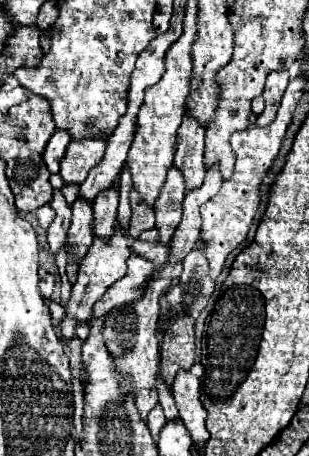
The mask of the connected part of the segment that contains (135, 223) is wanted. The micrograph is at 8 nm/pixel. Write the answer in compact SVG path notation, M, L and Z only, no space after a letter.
M136 189L130 191L130 207L132 207L132 217L128 233L132 239L138 239L142 231L154 227L154 211L140 199Z

